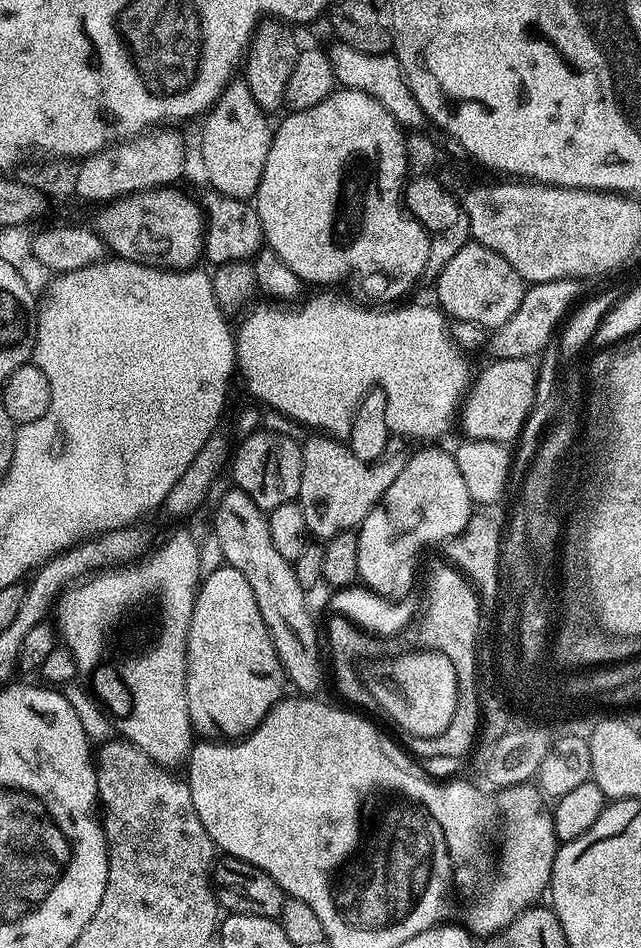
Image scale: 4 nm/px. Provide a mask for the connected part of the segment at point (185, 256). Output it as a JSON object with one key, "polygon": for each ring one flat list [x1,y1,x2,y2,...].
{"polygon":[[172,186,149,188,147,192,135,192,132,196,123,196,108,205,96,218,94,230,104,239,105,245,112,248,121,260,133,260,135,264,146,264,153,268,175,268,188,270,196,259,204,256,204,234,206,217,201,207,188,197,183,196]]}

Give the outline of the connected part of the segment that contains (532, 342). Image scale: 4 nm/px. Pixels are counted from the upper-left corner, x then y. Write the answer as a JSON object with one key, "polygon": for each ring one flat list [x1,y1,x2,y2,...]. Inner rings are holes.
{"polygon":[[569,278,567,280,551,280,545,284,531,285,525,291,518,310,514,310,514,314,503,326,491,333,490,349,492,348,493,352,491,355,497,360,536,358,536,355,551,340,553,343,554,333,557,331,558,325,565,319,569,309,577,303,576,284,577,281,575,279],[556,323,558,323,557,326],[552,331,554,331,553,336]]}

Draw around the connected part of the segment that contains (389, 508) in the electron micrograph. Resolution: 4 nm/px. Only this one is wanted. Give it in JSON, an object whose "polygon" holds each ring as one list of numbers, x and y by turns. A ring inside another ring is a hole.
{"polygon":[[424,446,408,461,400,464,400,472,390,482,380,501,366,514,356,532,358,538,358,580,363,587,385,598,404,598,409,595,412,583,416,580,416,567,420,564,420,555,431,544,437,546,453,540,468,525,468,519,474,514,474,505,470,490,466,490,466,481,458,470,458,462,451,451,443,452,440,446]]}

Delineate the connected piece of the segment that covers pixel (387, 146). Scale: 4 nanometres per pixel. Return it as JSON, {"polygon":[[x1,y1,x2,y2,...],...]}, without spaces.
{"polygon":[[337,87,322,102,318,102,318,106,297,112,289,111,287,115,281,124,275,125,270,154,266,154,266,170,262,170,260,185,254,197,254,207,260,219,260,231,267,247,272,248,282,258,282,262,286,262,286,266,290,266,290,270,298,274,302,282,308,283,309,280,312,284,320,284,316,286,332,286,335,285,332,284,335,280,340,280,351,272,356,272,357,277,363,278,367,272,376,272,376,268,392,268,392,272,404,272,404,276,396,276,396,280,392,280,392,292,396,292,396,288,403,288,408,292,413,287,412,283,426,272,430,246,429,233,405,208,404,191,406,177,410,172,410,161,405,144,406,136,401,125,397,124,395,118,377,100,370,98,370,94,342,87]]}

